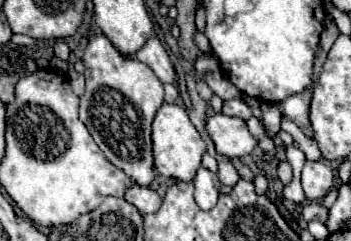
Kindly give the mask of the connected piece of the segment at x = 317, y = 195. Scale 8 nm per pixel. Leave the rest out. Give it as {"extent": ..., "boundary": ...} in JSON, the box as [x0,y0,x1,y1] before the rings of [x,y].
{"extent":[301,161,333,201],"boundary":[[[305,161],[301,183],[309,201],[321,201],[333,187],[333,173],[325,161]]]}

